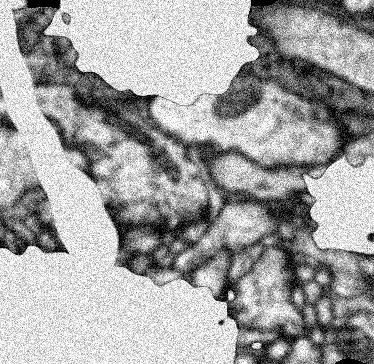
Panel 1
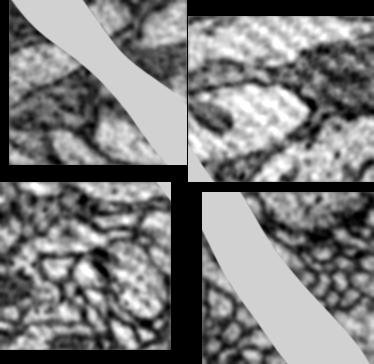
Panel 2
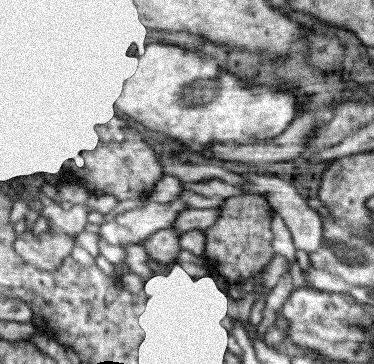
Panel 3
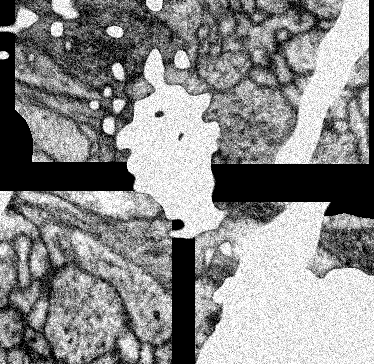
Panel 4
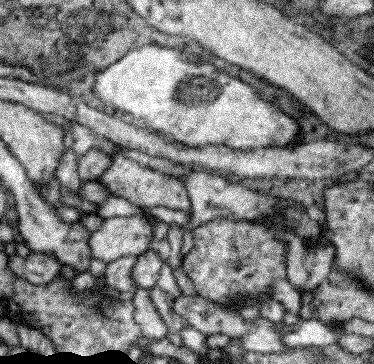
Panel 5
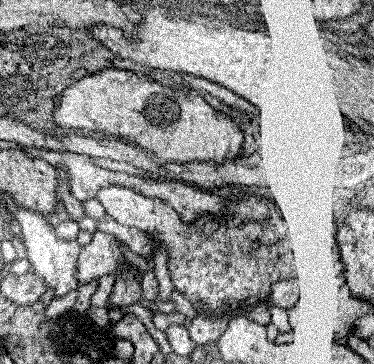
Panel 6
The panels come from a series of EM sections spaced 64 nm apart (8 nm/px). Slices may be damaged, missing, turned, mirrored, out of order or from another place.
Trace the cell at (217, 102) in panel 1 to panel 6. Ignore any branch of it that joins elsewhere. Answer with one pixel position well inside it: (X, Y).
(139, 109)

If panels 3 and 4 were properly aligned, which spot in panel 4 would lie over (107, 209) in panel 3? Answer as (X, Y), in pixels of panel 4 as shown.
(303, 26)

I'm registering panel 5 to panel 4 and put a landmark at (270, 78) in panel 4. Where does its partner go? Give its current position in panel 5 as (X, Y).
(82, 266)

